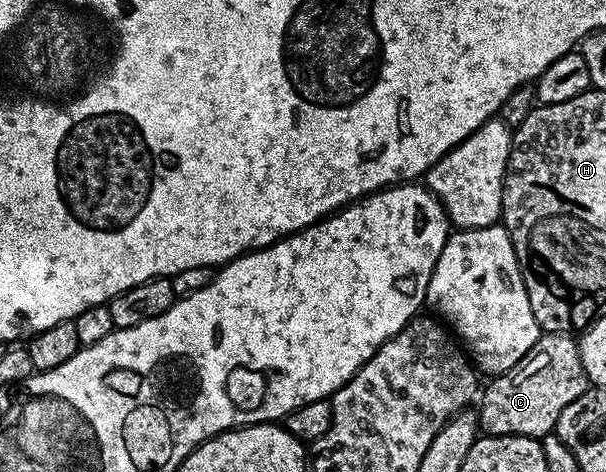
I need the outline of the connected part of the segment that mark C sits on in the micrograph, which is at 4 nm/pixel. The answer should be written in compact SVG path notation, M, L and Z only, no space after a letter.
M546 332L540 333L531 353L523 361L504 374L494 375L488 382L491 383L488 386L486 383L477 409L480 431L487 436L520 434L540 440L554 431L557 416L589 388L578 341L571 334Z

